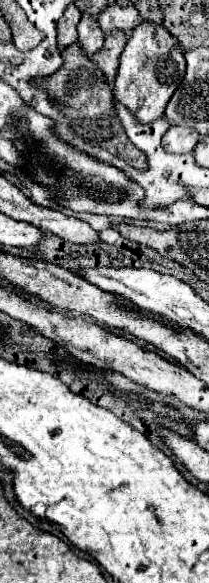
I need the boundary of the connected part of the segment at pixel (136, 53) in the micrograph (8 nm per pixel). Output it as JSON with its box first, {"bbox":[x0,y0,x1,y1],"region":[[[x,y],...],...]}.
{"bbox":[114,22,184,124],"region":[[[142,22],[138,24],[138,28],[134,28],[120,56],[120,68],[114,82],[114,100],[126,106],[134,114],[136,122],[150,124],[152,120],[164,116],[170,96],[182,82],[184,68],[184,52],[178,40],[170,36],[164,26]]]}

